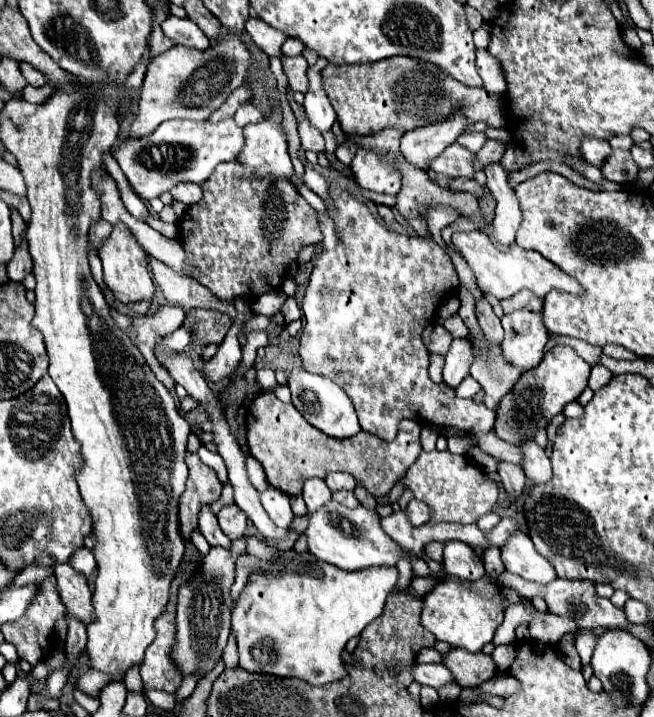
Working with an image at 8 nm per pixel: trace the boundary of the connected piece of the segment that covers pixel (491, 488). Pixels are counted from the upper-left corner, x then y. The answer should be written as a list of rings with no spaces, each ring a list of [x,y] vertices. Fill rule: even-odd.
[[[449,451],[421,453],[417,461],[405,473],[405,485],[413,491],[417,500],[425,501],[433,509],[431,523],[475,523],[481,515],[491,511],[499,499],[499,487],[479,467],[473,465],[465,455],[453,455]]]

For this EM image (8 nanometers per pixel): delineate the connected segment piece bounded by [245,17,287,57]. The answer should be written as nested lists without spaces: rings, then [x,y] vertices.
[[[249,17],[249,21],[245,23],[245,29],[261,51],[265,51],[269,57],[281,57],[281,45],[287,39],[283,31],[267,25],[257,17]]]

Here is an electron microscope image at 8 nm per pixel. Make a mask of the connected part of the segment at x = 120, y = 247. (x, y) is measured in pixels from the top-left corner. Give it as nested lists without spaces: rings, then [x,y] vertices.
[[[115,225],[109,239],[105,239],[101,243],[99,249],[99,259],[103,261],[103,277],[105,283],[117,293],[117,297],[121,297],[121,301],[125,303],[137,303],[141,299],[151,299],[153,297],[153,277],[147,265],[147,253],[145,249],[141,249],[139,241],[129,233],[129,227],[125,225]]]

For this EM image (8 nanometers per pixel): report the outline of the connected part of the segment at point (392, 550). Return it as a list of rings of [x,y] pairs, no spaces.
[[[329,501],[315,513],[307,513],[309,525],[305,529],[309,553],[345,571],[357,571],[371,565],[395,565],[401,555],[409,557],[389,535],[375,535],[375,519],[361,519],[361,505],[347,509],[337,501]]]

